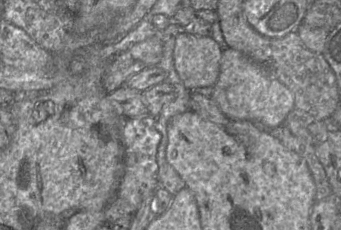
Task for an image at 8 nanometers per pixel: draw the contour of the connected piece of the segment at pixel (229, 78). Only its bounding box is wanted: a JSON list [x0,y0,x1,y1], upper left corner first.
[211,47,295,128]

